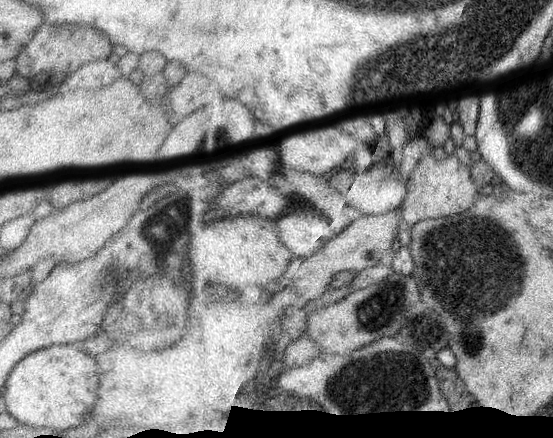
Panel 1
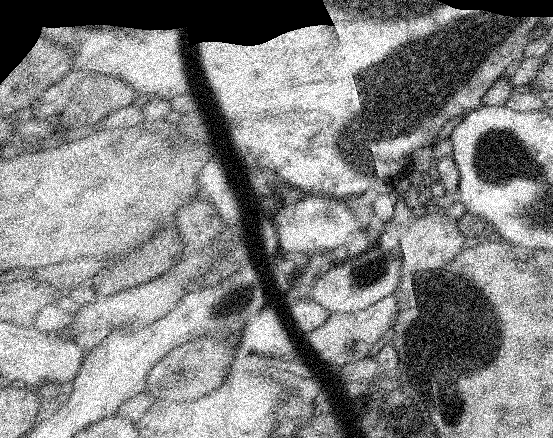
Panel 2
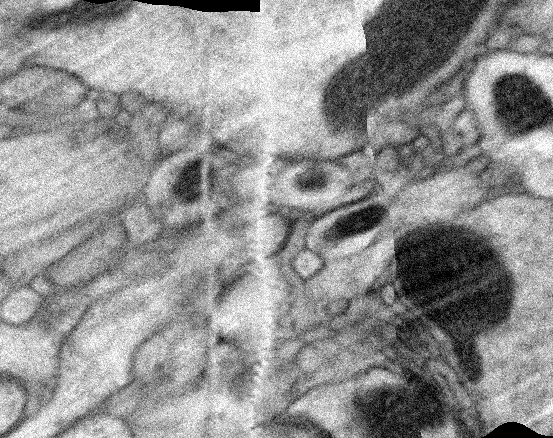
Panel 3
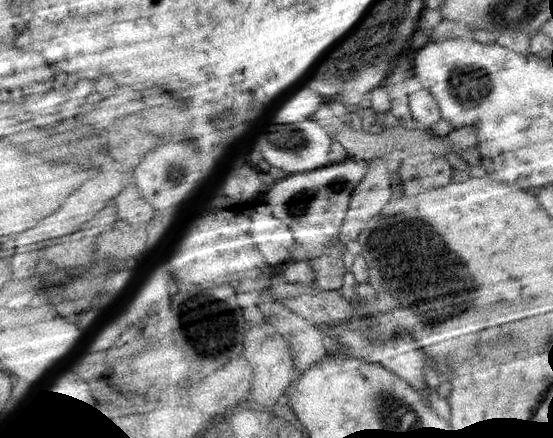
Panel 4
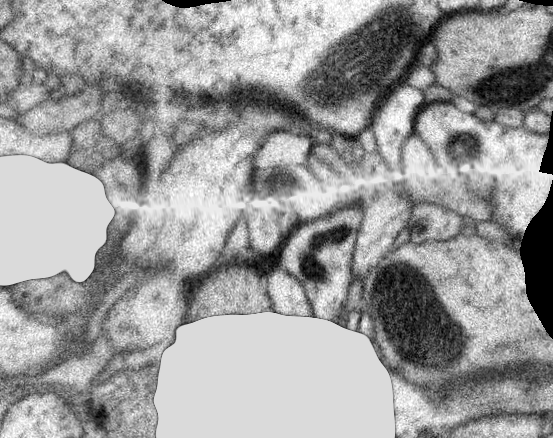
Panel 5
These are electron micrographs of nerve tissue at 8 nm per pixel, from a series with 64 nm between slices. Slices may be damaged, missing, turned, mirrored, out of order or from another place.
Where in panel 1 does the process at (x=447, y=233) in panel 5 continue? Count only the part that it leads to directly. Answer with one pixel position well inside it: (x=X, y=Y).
(x=432, y=191)

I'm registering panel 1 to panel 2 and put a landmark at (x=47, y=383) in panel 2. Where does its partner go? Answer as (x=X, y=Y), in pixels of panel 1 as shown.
(x=1, y=307)

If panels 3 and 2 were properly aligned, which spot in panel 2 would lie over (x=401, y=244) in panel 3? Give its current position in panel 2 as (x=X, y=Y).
(x=410, y=325)

